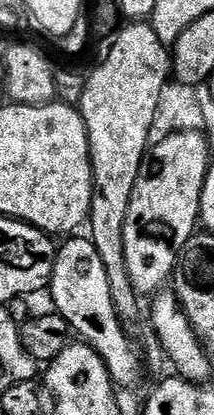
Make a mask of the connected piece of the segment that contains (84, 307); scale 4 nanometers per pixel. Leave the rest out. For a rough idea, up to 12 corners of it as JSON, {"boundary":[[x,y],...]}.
{"boundary":[[89,238],[54,256],[48,295],[114,384],[142,379],[108,272]]}

